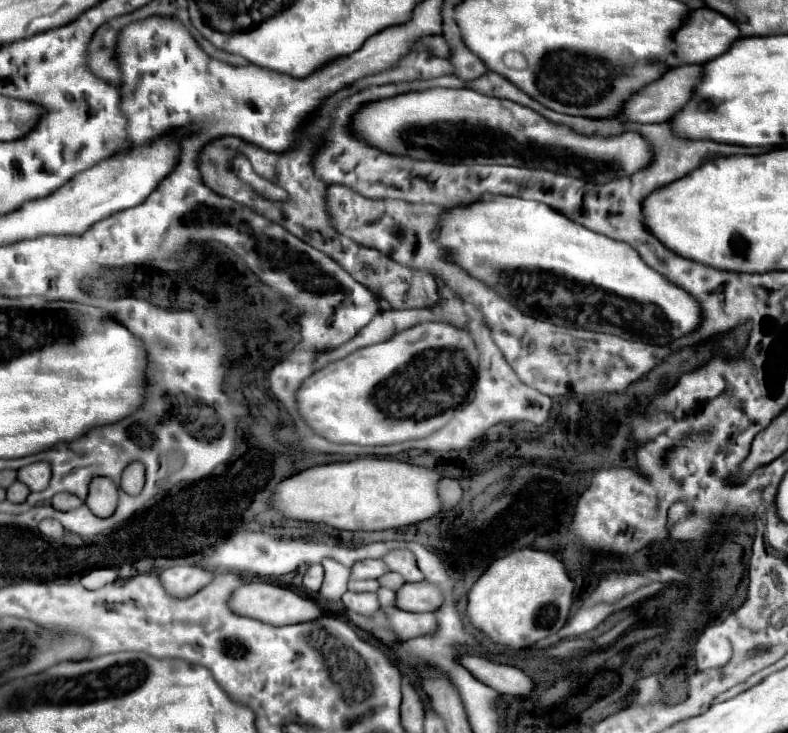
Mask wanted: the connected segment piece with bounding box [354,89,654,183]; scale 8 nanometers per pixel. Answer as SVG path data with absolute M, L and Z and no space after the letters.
M472 89L412 91L392 99L368 103L354 119L354 133L358 133L360 139L392 155L406 155L422 161L464 163L464 165L482 163L482 165L516 165L530 169L548 169L554 173L584 179L588 183L608 183L612 179L630 177L640 169L646 169L654 159L650 143L640 133L622 133L614 137L580 135L566 125L548 121L530 107L518 105L508 99L488 97Z

